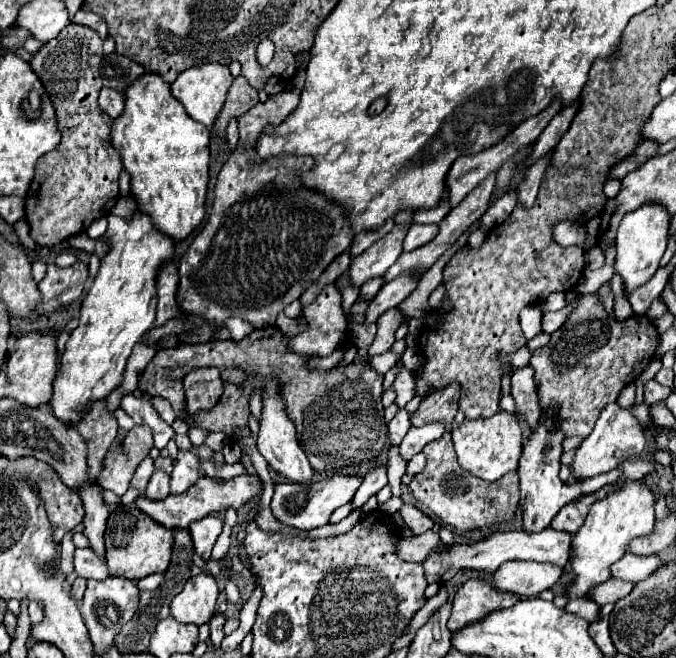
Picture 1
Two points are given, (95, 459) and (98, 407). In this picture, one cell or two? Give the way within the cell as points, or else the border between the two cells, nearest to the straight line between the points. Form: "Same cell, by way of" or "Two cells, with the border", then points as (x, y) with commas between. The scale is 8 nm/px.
Same cell, by way of (98, 433)

